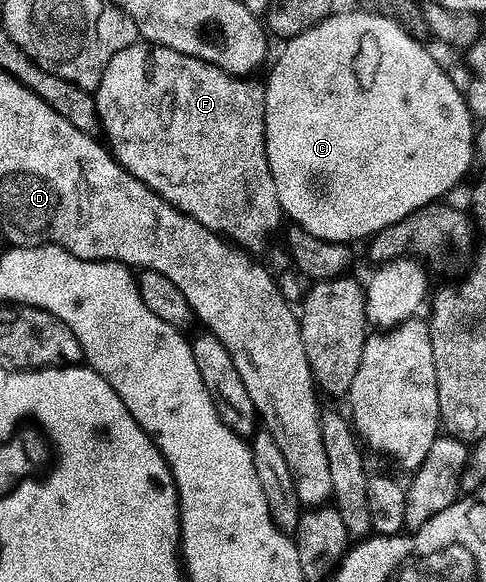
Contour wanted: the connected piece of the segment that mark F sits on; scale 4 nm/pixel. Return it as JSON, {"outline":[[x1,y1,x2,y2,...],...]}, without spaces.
{"outline":[[137,43,121,51,121,55,117,55,113,63,109,63,93,96,99,112,101,133,107,136,106,144,115,160,130,177,152,189,162,201,168,201,178,213,183,213,197,223,201,223,201,227,205,227,210,233,216,233,218,237,234,243,240,250,256,255,255,253,261,252,266,247,267,240,278,231,279,224,285,221,285,214,277,195,277,183,273,179,273,171,267,154,267,99,262,88,250,89,247,85,250,84,246,80,230,77,228,73,222,73,217,67,196,57,181,55,172,49,152,47,147,43]]}

